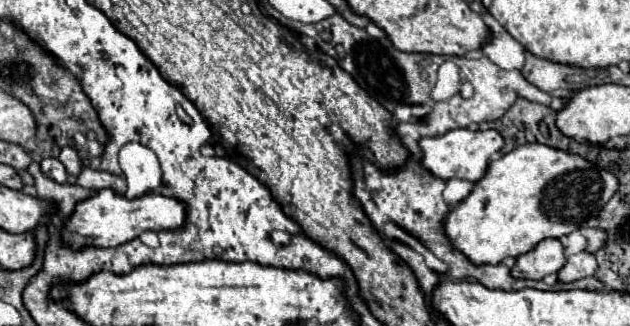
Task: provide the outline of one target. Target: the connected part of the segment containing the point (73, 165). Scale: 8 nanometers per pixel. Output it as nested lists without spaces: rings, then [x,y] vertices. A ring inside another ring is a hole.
[[[65,146],[65,148],[61,150],[59,160],[63,162],[63,166],[67,168],[67,172],[69,172],[71,176],[77,176],[77,174],[79,174],[79,170],[81,170],[81,160],[79,160],[79,154],[77,154],[71,146]]]

